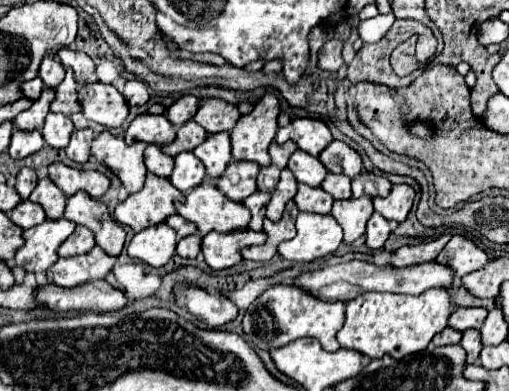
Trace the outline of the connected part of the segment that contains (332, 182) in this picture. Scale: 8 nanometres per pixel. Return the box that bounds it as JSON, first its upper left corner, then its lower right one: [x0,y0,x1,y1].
[321,174,351,200]

